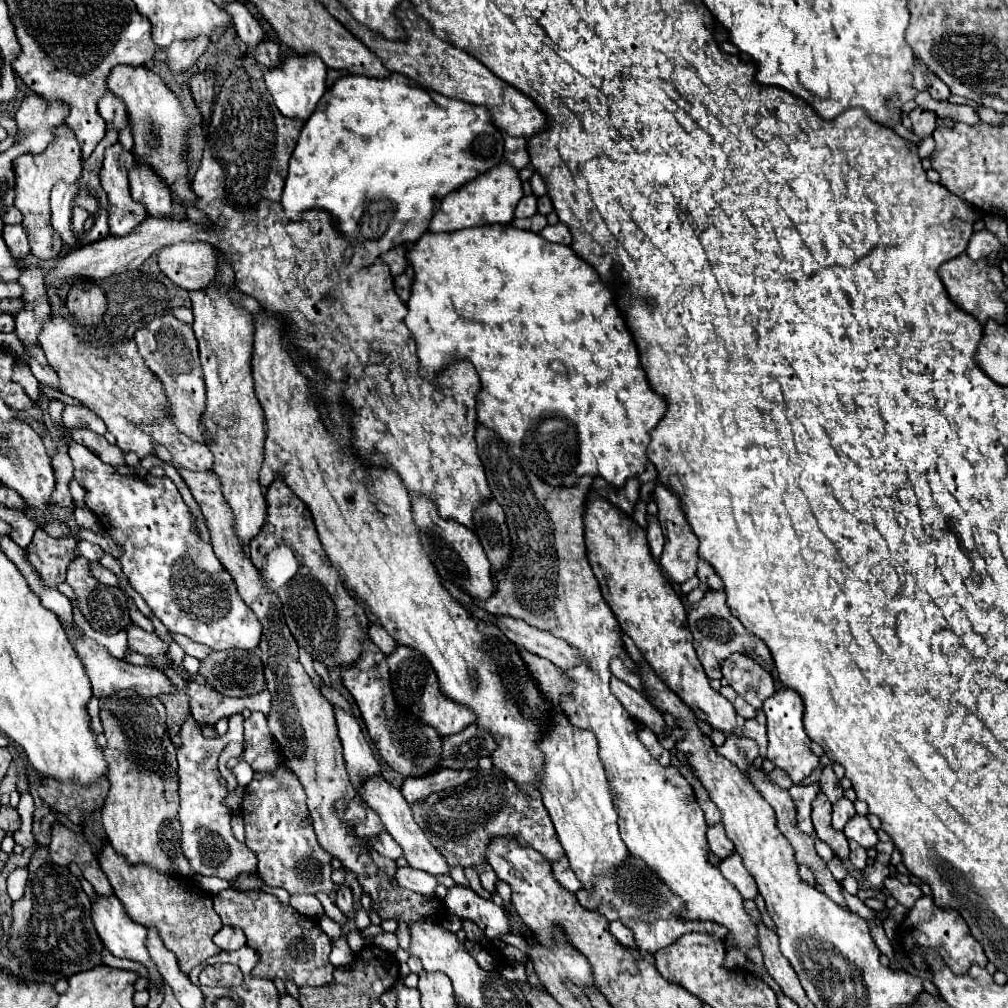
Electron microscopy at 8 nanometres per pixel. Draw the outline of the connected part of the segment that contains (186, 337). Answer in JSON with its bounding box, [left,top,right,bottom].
[133,311,205,445]

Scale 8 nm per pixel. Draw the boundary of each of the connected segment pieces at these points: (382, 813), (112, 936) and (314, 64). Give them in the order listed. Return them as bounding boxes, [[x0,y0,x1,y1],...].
[[361,775,449,875],[91,895,163,991],[265,53,327,119]]

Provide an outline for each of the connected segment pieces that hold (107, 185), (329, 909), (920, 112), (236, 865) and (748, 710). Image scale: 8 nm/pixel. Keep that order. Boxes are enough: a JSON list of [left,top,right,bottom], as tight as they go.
[[99,143,147,235],[315,892,347,926],[909,107,935,137],[177,710,257,881],[733,695,755,719]]

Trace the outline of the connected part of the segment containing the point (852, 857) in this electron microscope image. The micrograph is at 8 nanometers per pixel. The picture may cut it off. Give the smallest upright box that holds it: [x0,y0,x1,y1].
[849,841,867,869]

